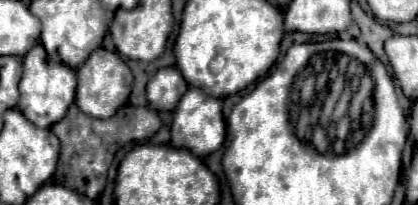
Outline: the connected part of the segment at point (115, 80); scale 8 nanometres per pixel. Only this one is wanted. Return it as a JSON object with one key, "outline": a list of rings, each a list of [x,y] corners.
{"outline":[[[105,48],[95,50],[83,66],[77,68],[77,106],[93,118],[111,118],[129,98],[133,86],[133,74],[129,66],[115,54]]]}

